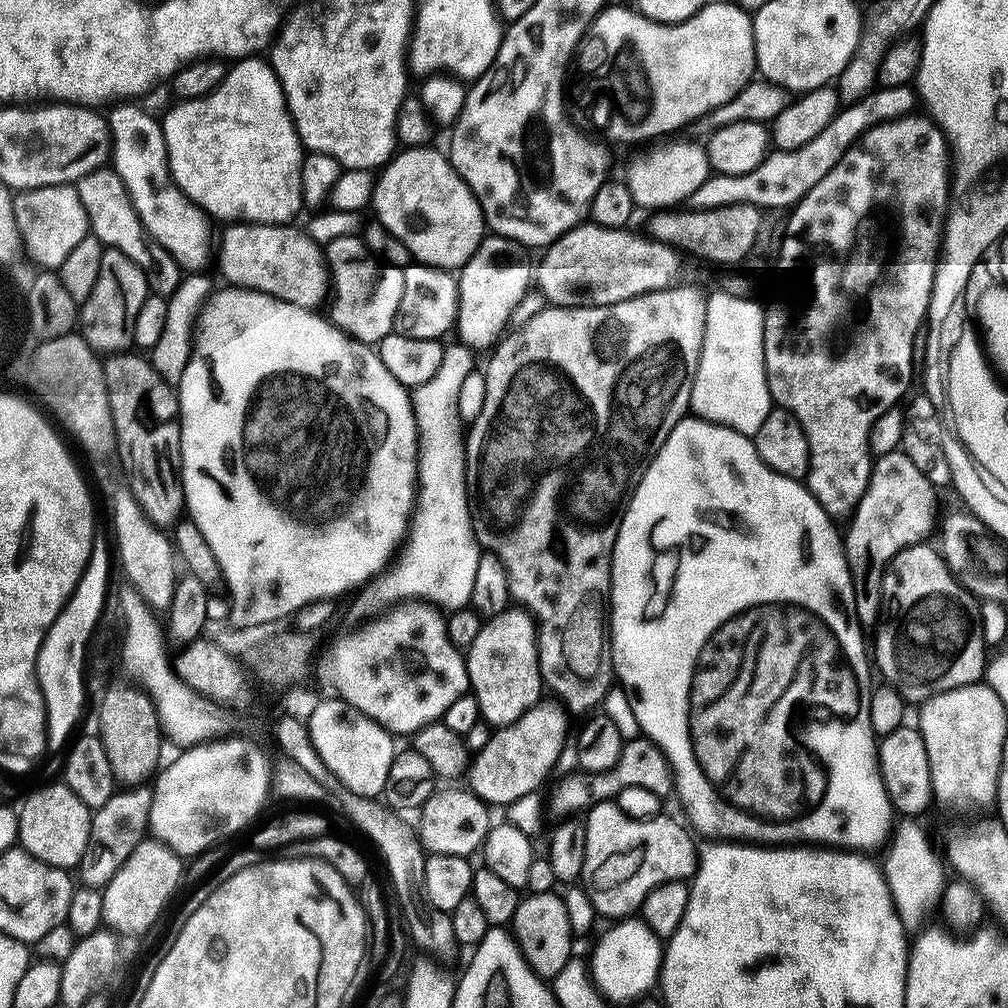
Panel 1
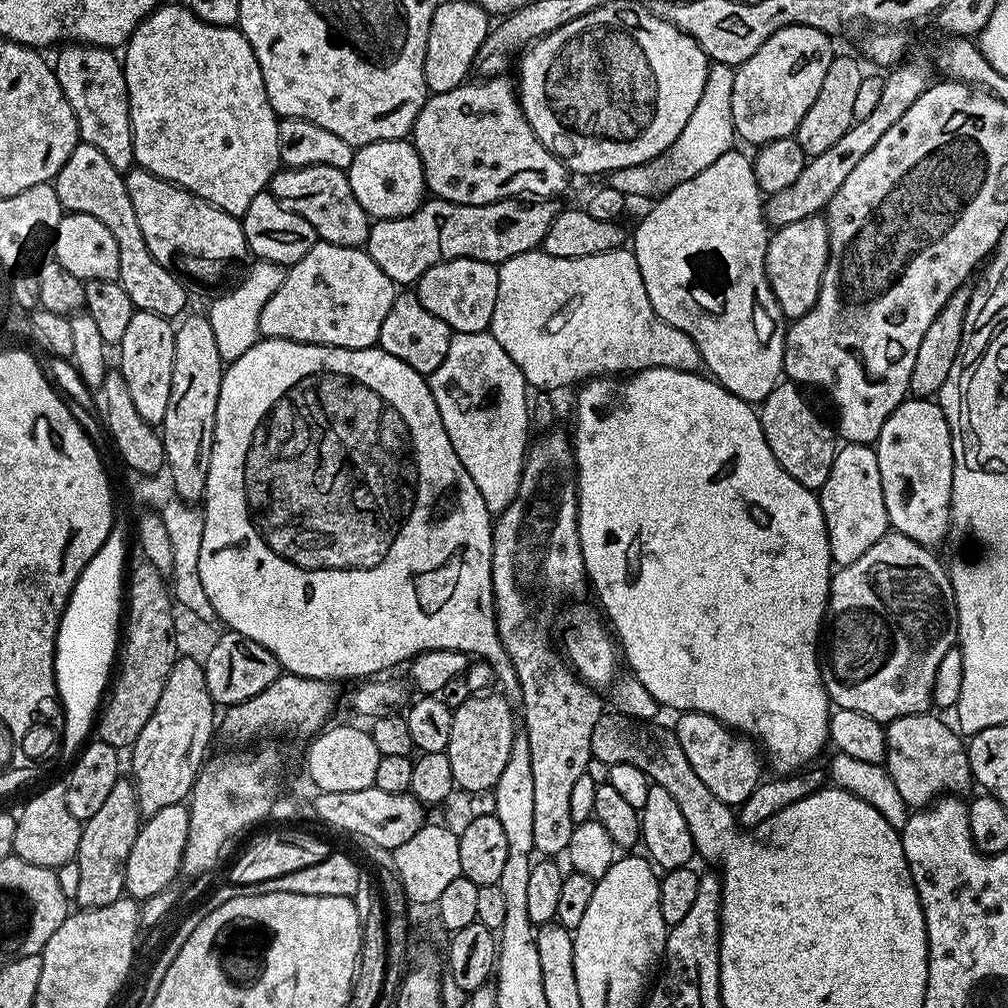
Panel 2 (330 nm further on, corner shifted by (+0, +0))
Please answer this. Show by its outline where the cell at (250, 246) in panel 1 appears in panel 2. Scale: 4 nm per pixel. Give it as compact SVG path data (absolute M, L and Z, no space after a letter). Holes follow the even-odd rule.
M133 167L123 173L123 177L126 194L130 194L134 214L138 217L138 227L142 229L142 238L146 238L146 247L162 266L177 268L185 277L193 276L204 284L216 284L241 271L250 253L244 225L237 217L177 184L150 174L145 168Z

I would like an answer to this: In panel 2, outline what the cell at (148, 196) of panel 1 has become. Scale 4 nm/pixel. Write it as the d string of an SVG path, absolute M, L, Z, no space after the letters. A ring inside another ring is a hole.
M79 42L69 43L60 50L54 59L56 77L66 102L70 102L70 110L74 110L80 140L100 151L110 161L110 166L114 166L114 170L122 174L129 171L136 164L134 138L130 126L128 87L117 53Z

